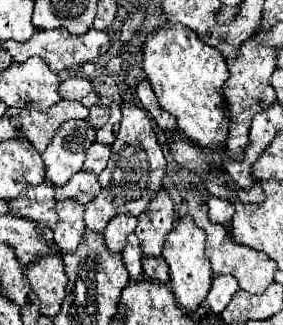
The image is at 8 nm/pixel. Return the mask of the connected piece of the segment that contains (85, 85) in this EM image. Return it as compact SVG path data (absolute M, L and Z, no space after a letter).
M68 78L58 88L60 98L64 100L78 100L86 108L90 108L94 102L98 102L98 94L94 94L90 80L86 78Z

